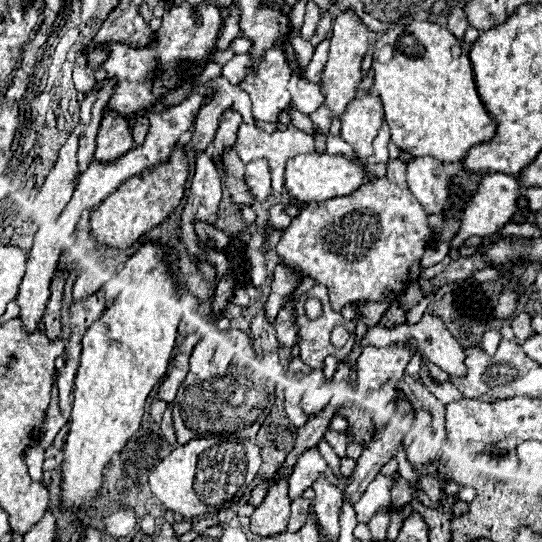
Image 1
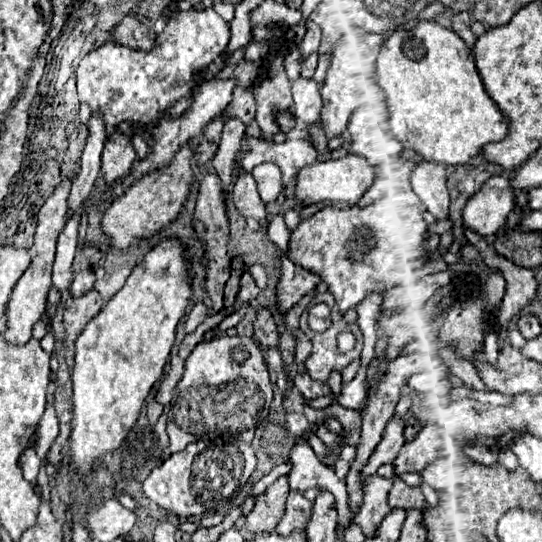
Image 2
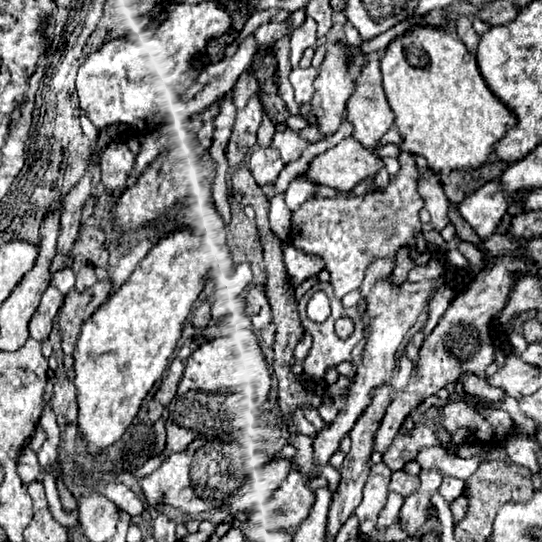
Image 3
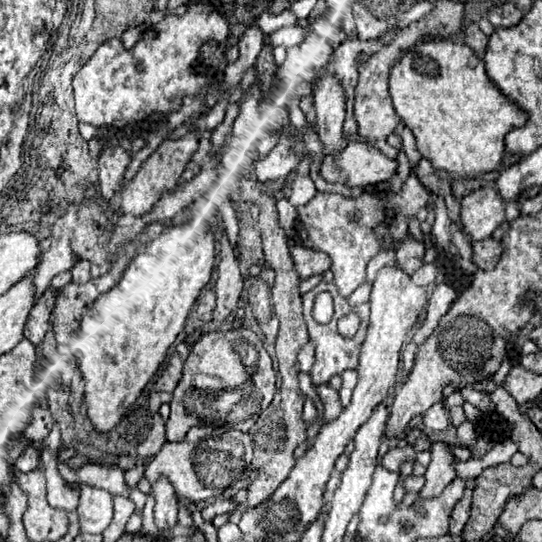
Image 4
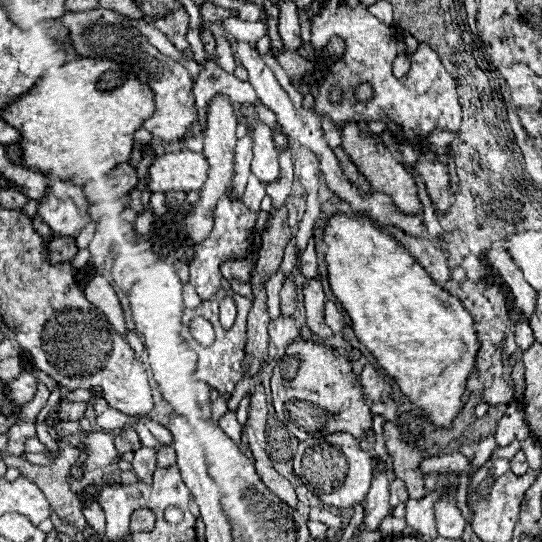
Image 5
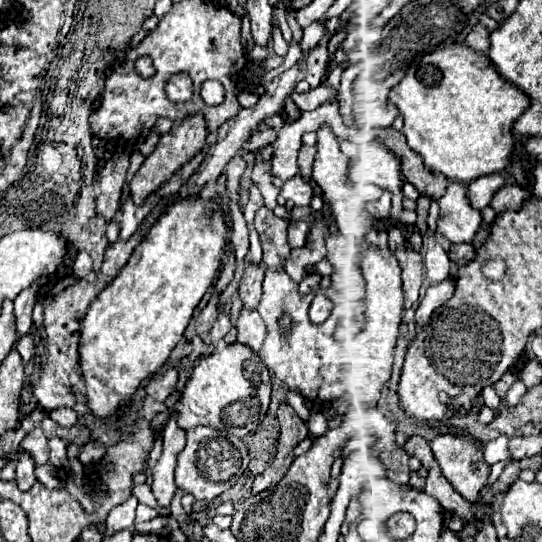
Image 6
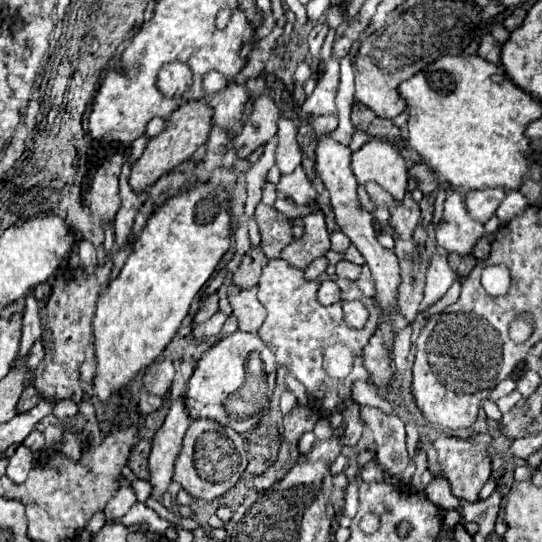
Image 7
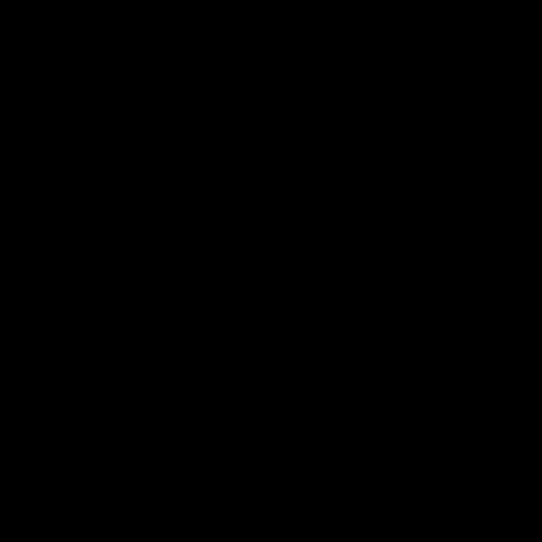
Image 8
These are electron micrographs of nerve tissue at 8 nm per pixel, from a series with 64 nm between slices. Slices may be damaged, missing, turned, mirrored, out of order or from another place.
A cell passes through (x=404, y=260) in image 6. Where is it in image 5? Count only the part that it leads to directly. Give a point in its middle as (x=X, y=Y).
(x=126, y=268)

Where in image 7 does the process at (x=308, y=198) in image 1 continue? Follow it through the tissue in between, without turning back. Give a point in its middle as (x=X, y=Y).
(x=379, y=161)

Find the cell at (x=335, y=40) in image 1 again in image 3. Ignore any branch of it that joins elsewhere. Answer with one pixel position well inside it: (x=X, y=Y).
(x=335, y=83)

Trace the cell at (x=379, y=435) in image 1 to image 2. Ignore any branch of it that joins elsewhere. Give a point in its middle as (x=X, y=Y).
(x=393, y=440)

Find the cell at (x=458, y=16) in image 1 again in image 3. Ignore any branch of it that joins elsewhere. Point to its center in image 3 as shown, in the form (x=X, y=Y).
(x=464, y=29)

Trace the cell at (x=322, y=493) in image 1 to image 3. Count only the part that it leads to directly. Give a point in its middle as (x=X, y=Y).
(x=310, y=538)

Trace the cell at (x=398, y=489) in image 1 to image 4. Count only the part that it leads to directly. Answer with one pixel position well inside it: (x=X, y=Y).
(x=413, y=485)

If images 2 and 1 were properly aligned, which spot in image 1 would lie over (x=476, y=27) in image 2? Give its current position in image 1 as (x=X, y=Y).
(x=473, y=29)

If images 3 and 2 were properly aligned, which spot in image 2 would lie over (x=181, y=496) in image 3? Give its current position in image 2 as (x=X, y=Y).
(x=180, y=496)

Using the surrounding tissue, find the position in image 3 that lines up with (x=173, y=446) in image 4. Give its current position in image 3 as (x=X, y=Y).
(x=172, y=455)

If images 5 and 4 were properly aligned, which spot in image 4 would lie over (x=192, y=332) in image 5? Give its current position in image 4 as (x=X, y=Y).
(x=359, y=323)

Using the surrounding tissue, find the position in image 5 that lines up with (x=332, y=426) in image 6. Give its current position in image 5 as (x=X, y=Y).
(x=211, y=425)

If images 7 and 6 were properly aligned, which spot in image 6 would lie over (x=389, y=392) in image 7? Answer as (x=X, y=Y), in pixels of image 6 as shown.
(x=382, y=391)

